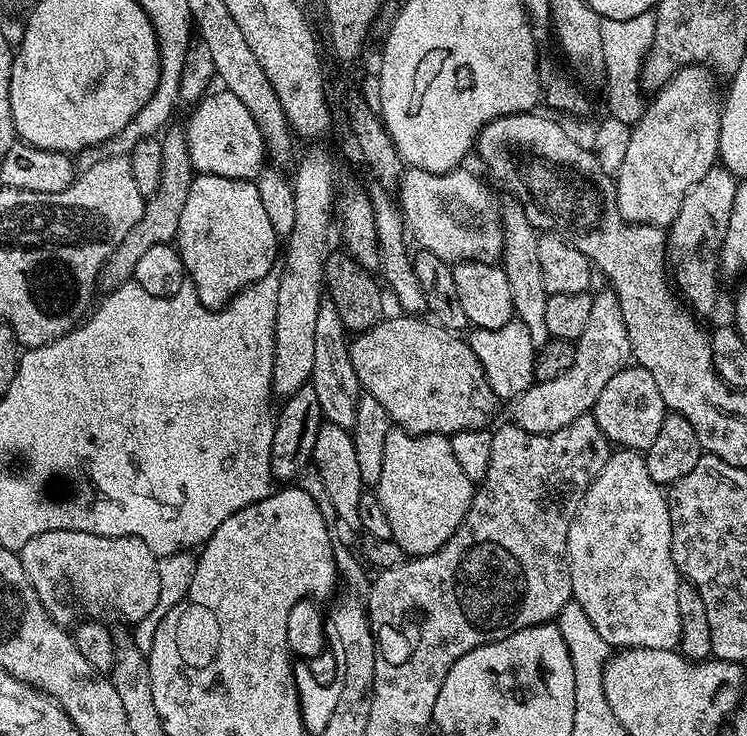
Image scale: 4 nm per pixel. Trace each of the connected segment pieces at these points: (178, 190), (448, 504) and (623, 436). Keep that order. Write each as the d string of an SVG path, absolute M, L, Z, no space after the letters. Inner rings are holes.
M177 129L163 135L162 174L160 175L159 190L145 203L143 218L140 219L134 231L126 234L122 242L115 248L115 252L108 259L108 264L127 264L133 266L140 257L144 257L151 251L152 246L158 244L170 244L177 234L178 221L182 216L182 209L186 206L186 196L194 179L194 169L190 162L188 144L183 133Z
M389 430L384 434L383 452L380 481L376 484L374 495L389 520L391 543L397 544L409 557L430 556L458 531L460 523L466 518L472 505L474 482L462 474L462 466L458 466L458 458L454 458L452 441L444 434L413 434L403 430Z
M629 366L606 382L606 390L602 390L598 398L594 415L602 434L613 445L624 450L647 450L662 429L666 409L654 378L642 367Z

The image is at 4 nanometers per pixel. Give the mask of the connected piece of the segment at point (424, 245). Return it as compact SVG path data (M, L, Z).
M409 167L401 175L398 208L407 231L425 253L441 256L447 262L499 261L504 250L504 230L495 223L488 224L487 194L470 173L460 171L427 172Z

